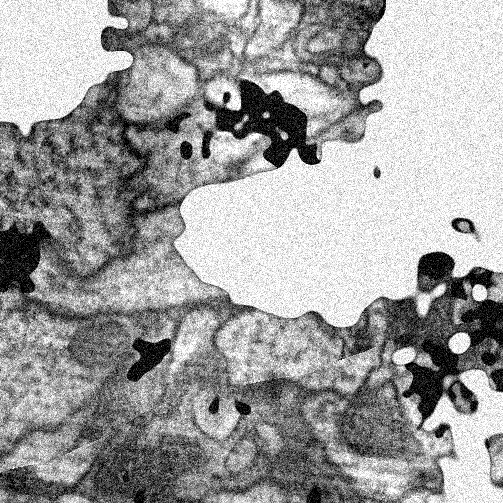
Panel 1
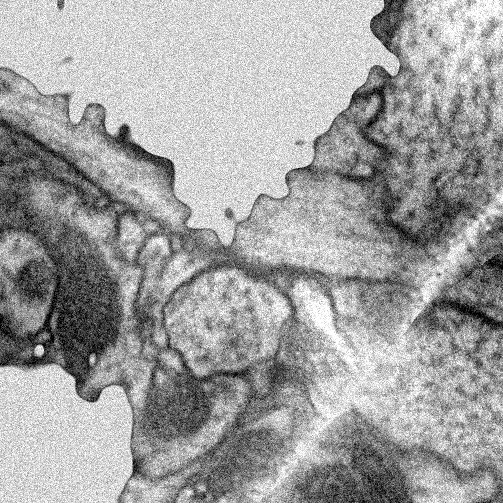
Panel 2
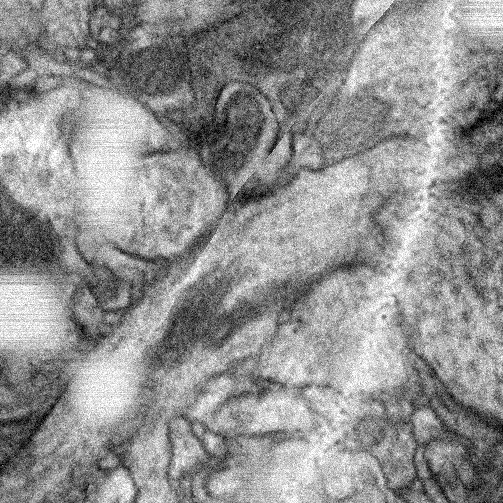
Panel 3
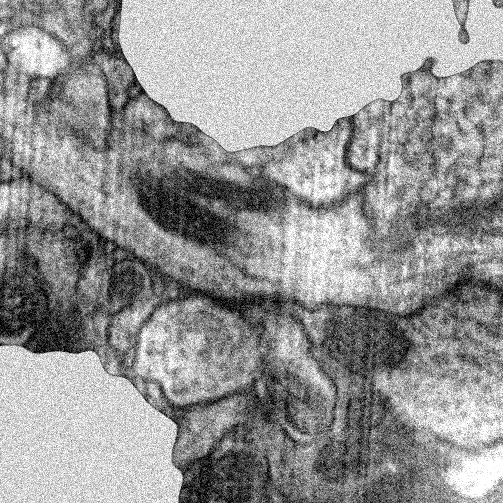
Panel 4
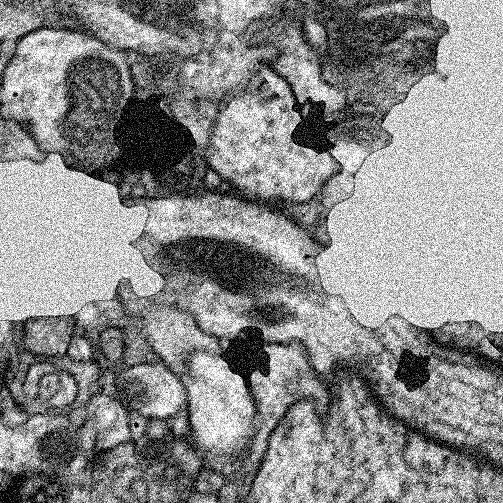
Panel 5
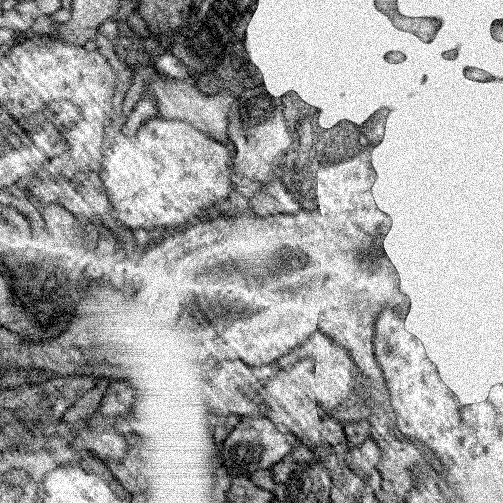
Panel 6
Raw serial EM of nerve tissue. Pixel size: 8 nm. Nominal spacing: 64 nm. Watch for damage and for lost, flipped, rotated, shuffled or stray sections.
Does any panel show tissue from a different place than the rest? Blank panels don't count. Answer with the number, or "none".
none

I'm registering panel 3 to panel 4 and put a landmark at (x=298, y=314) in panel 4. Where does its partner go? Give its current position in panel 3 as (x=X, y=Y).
(x=288, y=168)

